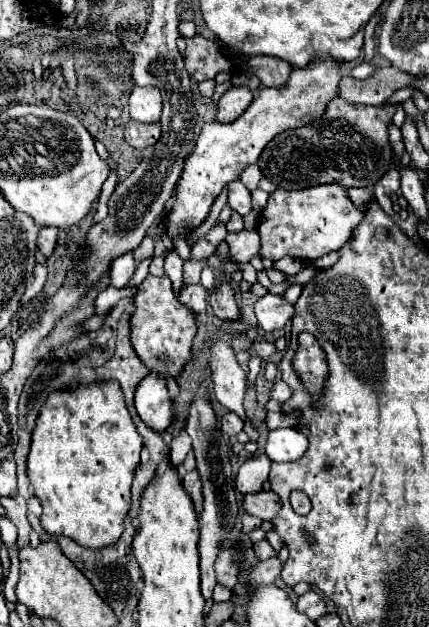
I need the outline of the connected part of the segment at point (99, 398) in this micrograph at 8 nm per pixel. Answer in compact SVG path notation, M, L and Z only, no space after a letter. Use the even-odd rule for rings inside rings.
M116 381L78 385L74 391L56 391L42 407L32 447L28 455L28 477L44 513L40 523L50 535L64 535L86 549L104 549L114 545L124 531L124 517L130 509L130 487L134 471L140 463L142 437L138 435L132 417L126 409L122 389Z

